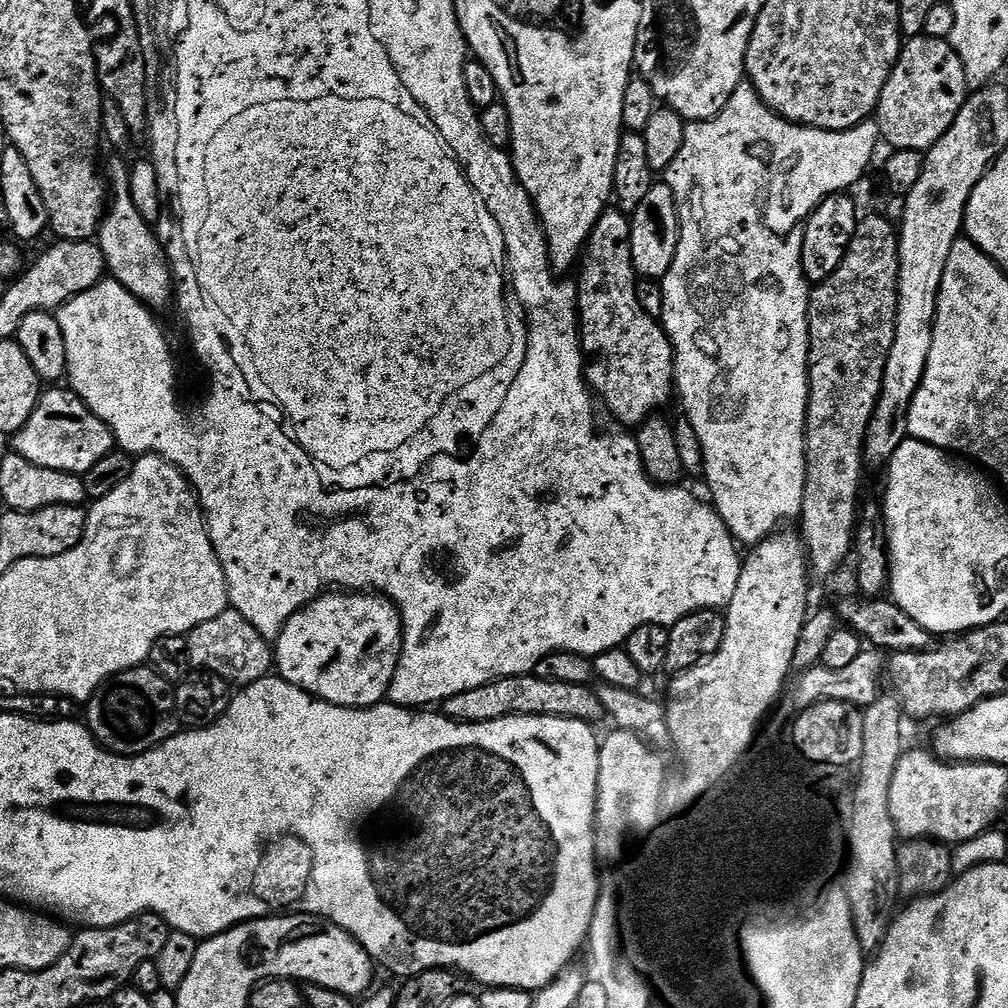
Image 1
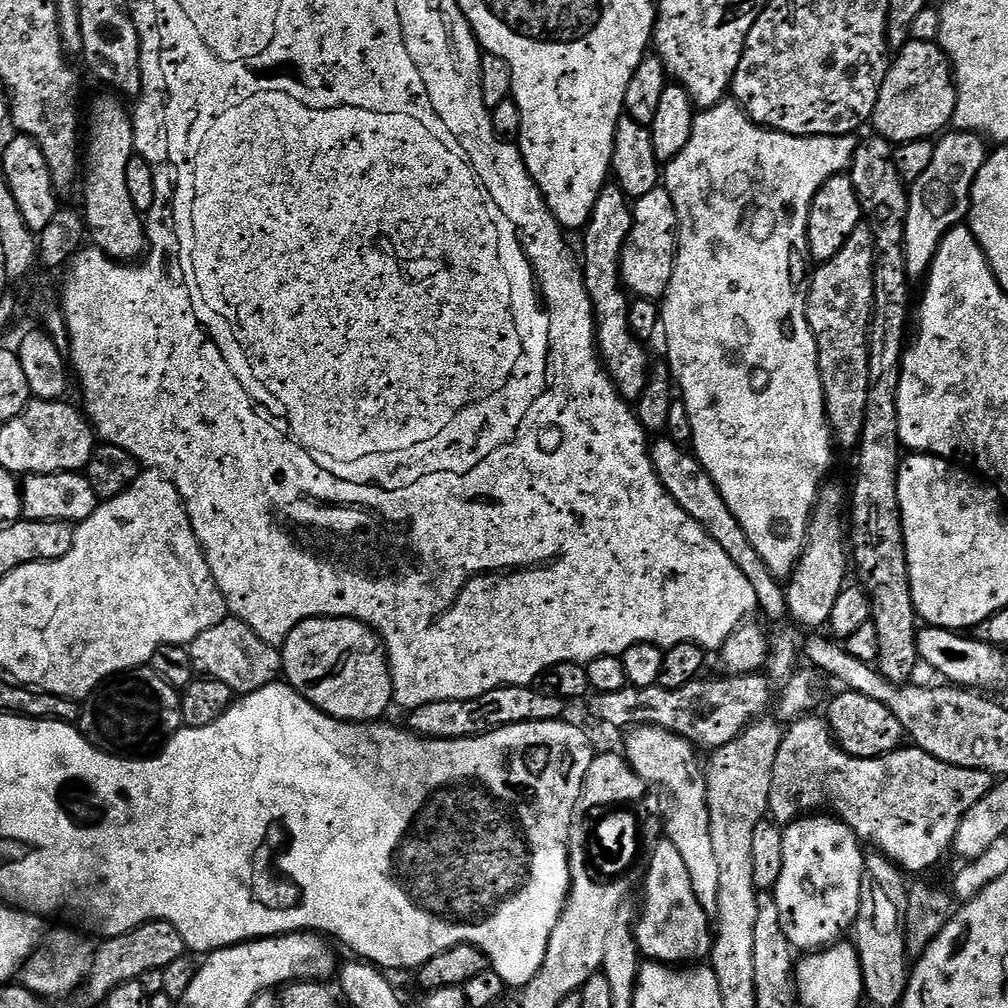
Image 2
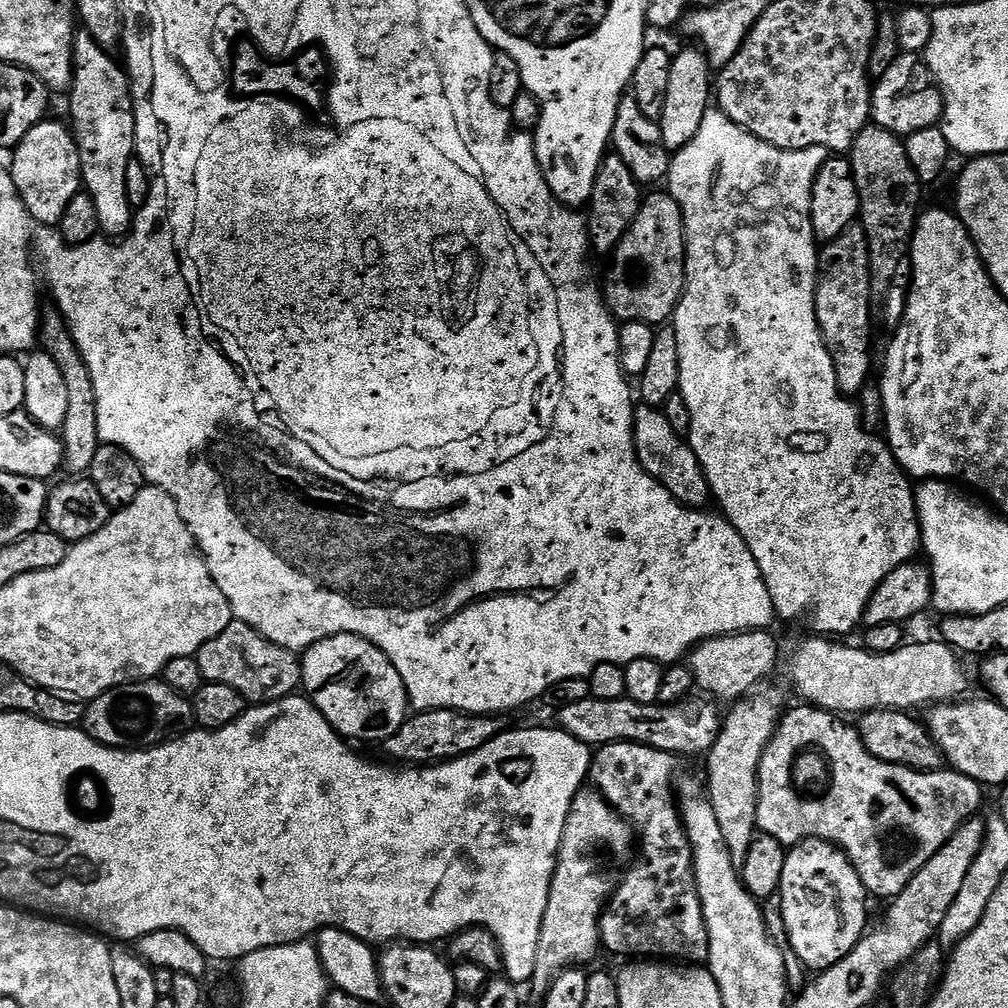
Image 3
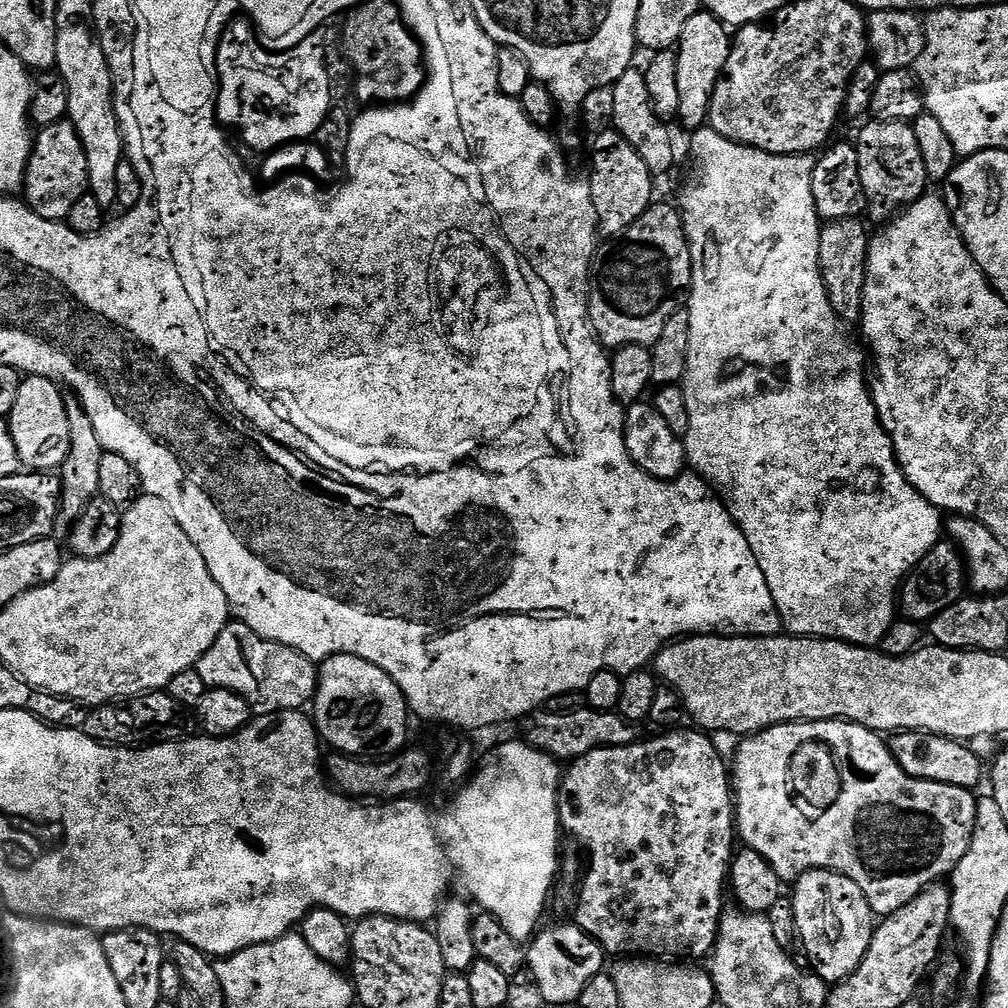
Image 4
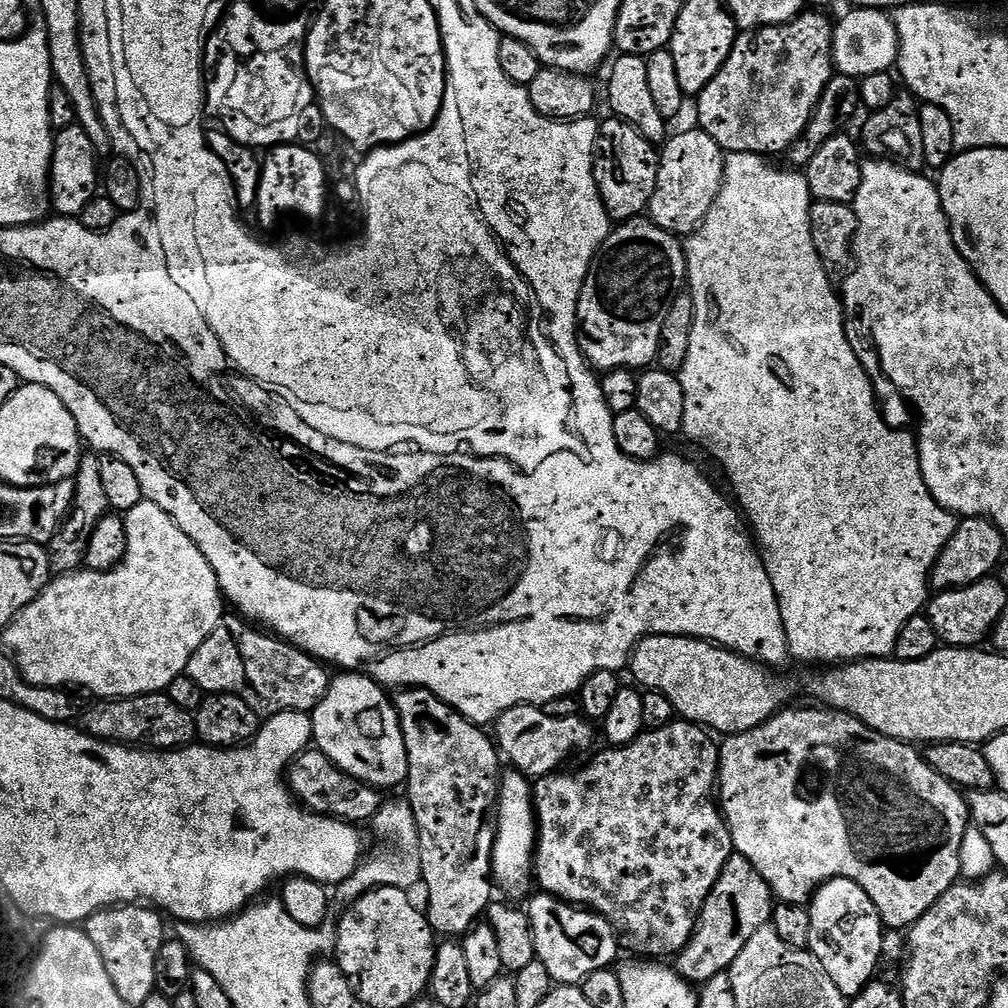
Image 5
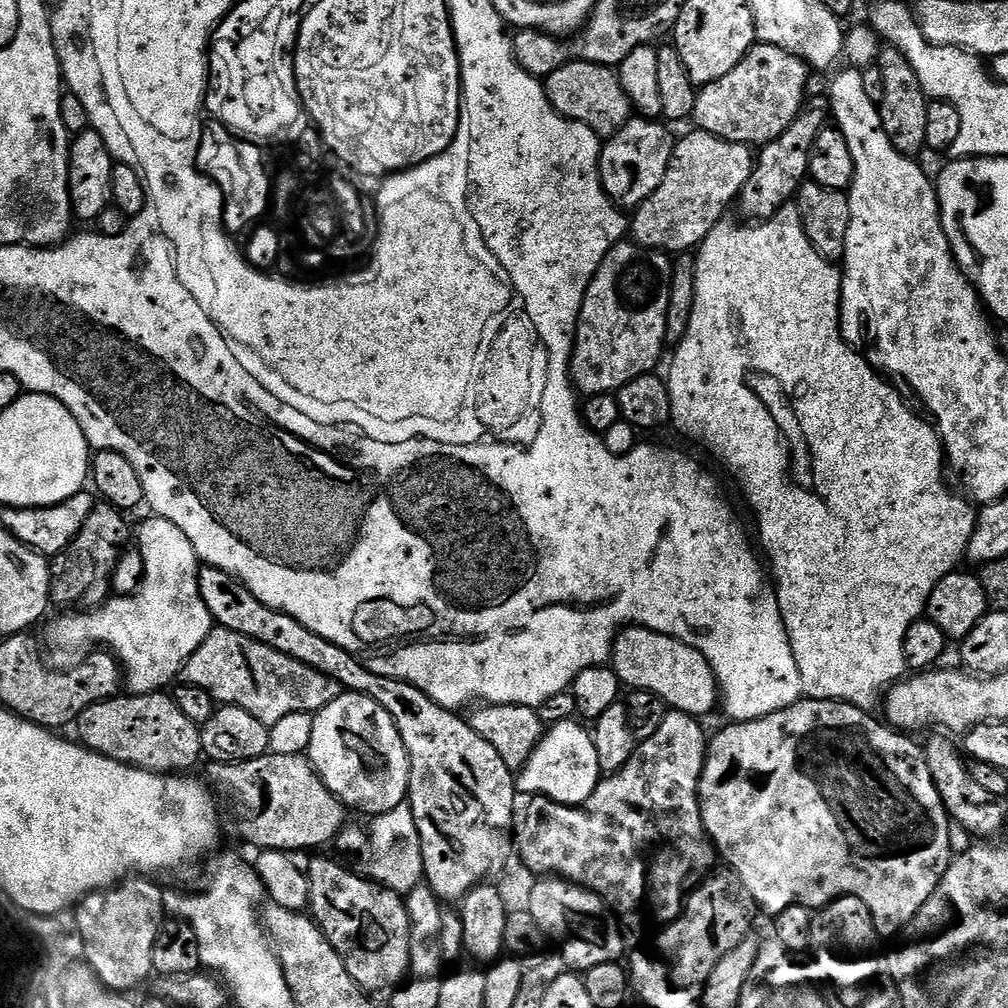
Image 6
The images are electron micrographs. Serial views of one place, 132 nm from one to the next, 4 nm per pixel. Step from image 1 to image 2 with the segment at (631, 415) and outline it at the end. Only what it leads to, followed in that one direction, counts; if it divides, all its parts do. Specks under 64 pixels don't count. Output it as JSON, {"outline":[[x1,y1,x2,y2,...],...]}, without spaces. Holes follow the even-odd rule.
{"outline":[[609,183,598,194,598,202,592,211,592,217,582,229,584,235,584,256,582,252,582,271,586,290,592,299,592,306,596,313,596,347,599,351,601,361,621,396,629,402,640,399,642,390,648,385,650,375,650,363,648,364,648,352,641,340,633,334,628,321,628,306,630,303,629,293,626,291,620,279,620,255,624,249,626,238,632,229,632,204,629,197,625,196,619,184]]}

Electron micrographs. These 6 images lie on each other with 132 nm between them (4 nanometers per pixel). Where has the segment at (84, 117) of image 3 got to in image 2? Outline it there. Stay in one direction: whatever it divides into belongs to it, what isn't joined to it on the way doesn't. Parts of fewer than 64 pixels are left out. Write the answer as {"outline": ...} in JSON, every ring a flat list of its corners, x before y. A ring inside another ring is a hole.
{"outline":[[104,96,92,104,93,132,92,137,86,140,87,164,82,176,82,211,91,239,96,239,93,240,95,247,114,260,136,262,145,255,148,247,145,221,134,202,130,202,130,189,126,186,126,166,130,166,136,143,132,116,129,109,128,112,124,109,125,101,112,96]]}

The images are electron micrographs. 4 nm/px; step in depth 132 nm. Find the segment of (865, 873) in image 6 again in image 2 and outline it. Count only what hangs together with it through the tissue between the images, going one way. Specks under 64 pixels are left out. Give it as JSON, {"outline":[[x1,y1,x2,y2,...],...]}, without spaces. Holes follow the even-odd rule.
{"outline":[[809,714,795,721,785,731,784,741,782,746,778,746,778,758,774,758,774,774,770,778,770,802,768,803,768,811,771,819,775,820,781,826,787,826,794,820,801,819,802,814,816,814,821,810,828,810,834,813,837,820,843,824,849,824,856,831,857,836,861,841,868,840,879,851,883,852,888,859,893,860,900,869,905,873,920,872,916,874,924,874,927,868,932,868,944,856,944,851,947,853,952,847,952,840,956,837,958,830,958,822,966,814,966,810,970,810,970,806,974,806,974,802,978,802,986,793,994,786,994,776,988,772,983,772,978,769,964,769,962,766,948,765,944,761,939,761,938,758,932,757,930,754,923,752,915,746,901,746,896,751,891,752,888,756,880,756,876,760,863,760,862,758,854,758,850,754,846,754,836,743,836,738,832,734,832,729,829,728,827,719,816,717,816,714]]}

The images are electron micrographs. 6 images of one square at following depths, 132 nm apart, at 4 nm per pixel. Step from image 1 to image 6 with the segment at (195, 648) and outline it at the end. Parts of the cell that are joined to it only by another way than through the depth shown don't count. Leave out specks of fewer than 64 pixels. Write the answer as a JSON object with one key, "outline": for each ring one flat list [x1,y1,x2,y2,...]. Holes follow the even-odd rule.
{"outline":[[213,627,202,646,184,663,183,683,202,686,221,705,233,704,250,710,258,722,269,726,282,722,286,714,317,713,341,694,334,678,326,678,318,670,274,650,257,640,234,634,234,630]]}

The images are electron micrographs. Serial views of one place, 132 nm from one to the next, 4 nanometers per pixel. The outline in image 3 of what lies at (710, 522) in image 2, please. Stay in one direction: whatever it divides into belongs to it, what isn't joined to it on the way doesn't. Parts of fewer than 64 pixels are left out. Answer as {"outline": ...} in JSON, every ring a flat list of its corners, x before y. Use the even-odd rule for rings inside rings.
{"outline":[[639,405,633,411,632,433,635,438,635,452,640,465,668,490,673,498,690,508,705,509,712,500,711,488,697,455,687,441,677,435,660,408]]}

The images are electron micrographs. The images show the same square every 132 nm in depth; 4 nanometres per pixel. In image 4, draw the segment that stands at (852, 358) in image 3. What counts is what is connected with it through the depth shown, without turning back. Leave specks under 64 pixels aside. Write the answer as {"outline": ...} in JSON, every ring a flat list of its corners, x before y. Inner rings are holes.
{"outline":[[860,218,851,220,829,220,820,229,820,273,826,286,828,301,841,321,859,321,864,297,864,279,868,265,868,246,870,232,864,229,865,221]]}

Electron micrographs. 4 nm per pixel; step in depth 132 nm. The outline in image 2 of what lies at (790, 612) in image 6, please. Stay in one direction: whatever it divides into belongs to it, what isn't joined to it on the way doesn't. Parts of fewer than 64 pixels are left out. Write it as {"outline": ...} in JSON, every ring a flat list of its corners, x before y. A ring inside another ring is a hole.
{"outline":[[725,98,713,108,697,111,690,142,686,142,686,150,682,150,682,154,669,162,662,172,663,187,668,189,670,198,674,198,674,206,680,216,674,274,662,297,662,336,668,339,666,364,673,381,678,385,679,395,680,392,684,395,682,406,688,412,687,427,692,428,691,451,713,479,734,518,746,532,751,545,761,555,762,562,777,578,791,576,796,563,800,561,800,555,804,553,804,545,808,543,808,524,812,521,816,501,822,495,820,479,832,468,832,448,834,449,834,433,828,425,828,411,820,377,820,355,808,321,808,293,805,285,792,280,792,268,804,268,810,264,808,215,812,199,827,180,851,169,852,155,856,153,857,143,855,135,791,136,785,132,774,132,771,128,762,128,744,113,744,109,735,99]]}

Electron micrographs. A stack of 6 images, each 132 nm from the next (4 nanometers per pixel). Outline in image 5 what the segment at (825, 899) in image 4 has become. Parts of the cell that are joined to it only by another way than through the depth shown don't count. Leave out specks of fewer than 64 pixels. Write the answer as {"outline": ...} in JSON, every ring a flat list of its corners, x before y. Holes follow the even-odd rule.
{"outline":[[828,880,810,897,810,942,807,951,811,952,818,962,822,962,822,970,834,978,834,986,842,990,842,994,849,998,863,992,869,984,873,983,876,967,880,964,880,955,884,952,884,935,886,929,881,920,874,902,870,902,870,894,862,890,849,880]]}

